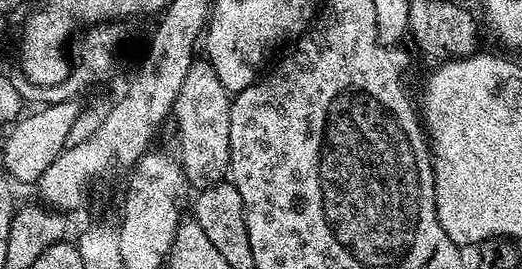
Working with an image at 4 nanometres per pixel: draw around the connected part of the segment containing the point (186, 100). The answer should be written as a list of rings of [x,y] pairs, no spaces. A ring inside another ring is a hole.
[[[197,58],[194,59],[193,65],[187,70],[187,78],[183,78],[183,86],[179,86],[179,94],[173,103],[173,110],[171,113],[172,119],[177,119],[177,152],[181,171],[185,173],[185,179],[190,185],[197,184],[198,189],[205,188],[208,184],[216,184],[229,171],[229,155],[231,154],[231,106],[233,105],[231,94],[223,86],[223,82],[219,82],[219,74],[215,74],[215,70],[210,66],[208,59]]]

